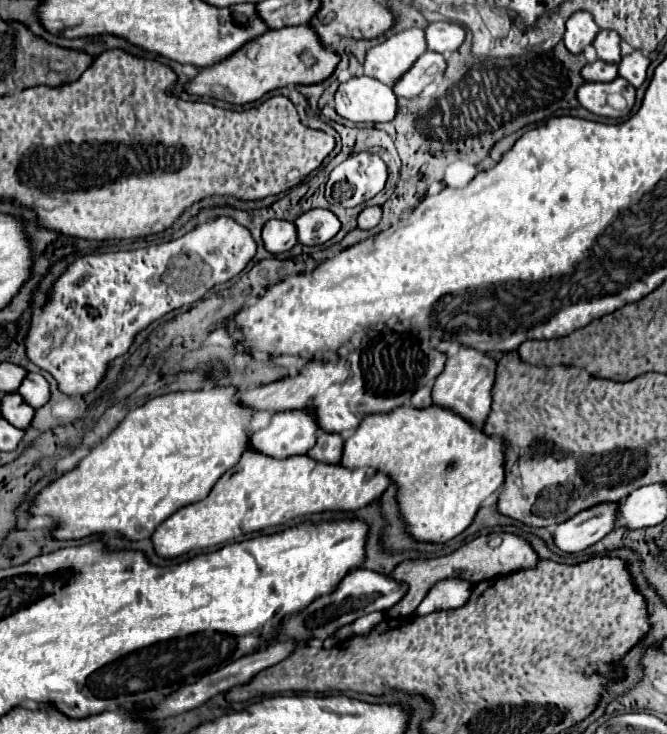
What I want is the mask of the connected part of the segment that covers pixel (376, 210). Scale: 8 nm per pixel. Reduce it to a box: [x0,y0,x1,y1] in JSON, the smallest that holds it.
[358,207,382,229]

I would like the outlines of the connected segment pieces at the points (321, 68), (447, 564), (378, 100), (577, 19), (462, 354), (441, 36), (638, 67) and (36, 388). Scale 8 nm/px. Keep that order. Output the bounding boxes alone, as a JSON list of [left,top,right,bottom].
[[184,25,340,105],[386,533,538,619],[334,75,396,123],[564,13,598,55],[432,347,496,425],[424,21,464,55],[618,51,650,87],[18,373,50,409]]

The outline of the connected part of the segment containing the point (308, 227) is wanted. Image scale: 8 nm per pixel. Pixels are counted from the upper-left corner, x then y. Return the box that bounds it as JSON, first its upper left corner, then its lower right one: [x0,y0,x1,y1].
[294,209,340,245]

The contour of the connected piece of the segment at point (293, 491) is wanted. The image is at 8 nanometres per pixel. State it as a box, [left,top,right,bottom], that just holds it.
[152,451,388,559]

